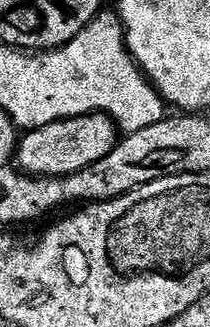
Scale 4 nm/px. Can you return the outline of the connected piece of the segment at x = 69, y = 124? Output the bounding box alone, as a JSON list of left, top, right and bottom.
[17,114,117,178]

